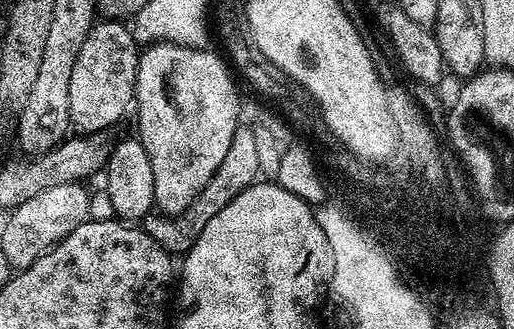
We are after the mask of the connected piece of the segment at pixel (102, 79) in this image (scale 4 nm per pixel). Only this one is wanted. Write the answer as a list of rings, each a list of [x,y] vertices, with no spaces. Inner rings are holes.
[[[119,19],[100,20],[85,35],[73,75],[69,75],[69,115],[80,134],[115,129],[118,121],[132,108],[140,46],[132,30]]]

